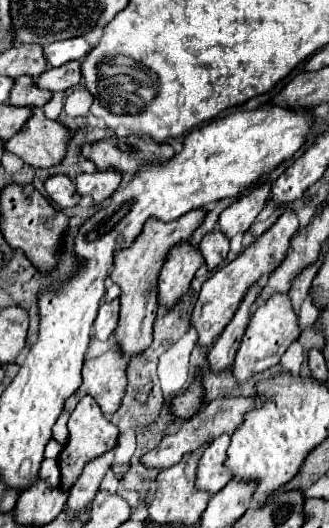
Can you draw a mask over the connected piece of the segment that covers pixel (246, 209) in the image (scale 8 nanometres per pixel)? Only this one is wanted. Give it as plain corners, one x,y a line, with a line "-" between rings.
261,183
259,187
251,189
249,193
241,195
235,203
231,203
219,217
219,227
227,237
237,233
245,233
259,211
265,207
265,201
271,193
271,183

